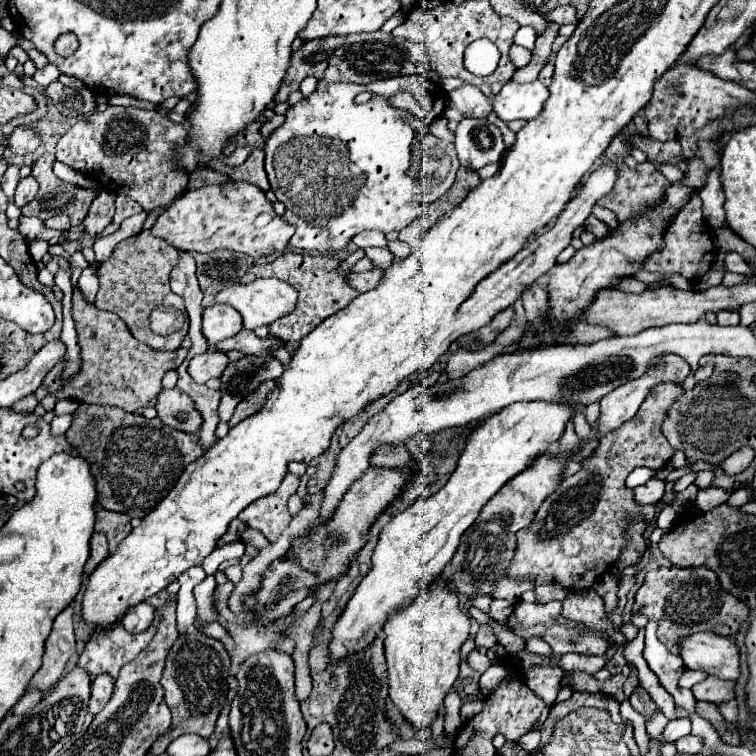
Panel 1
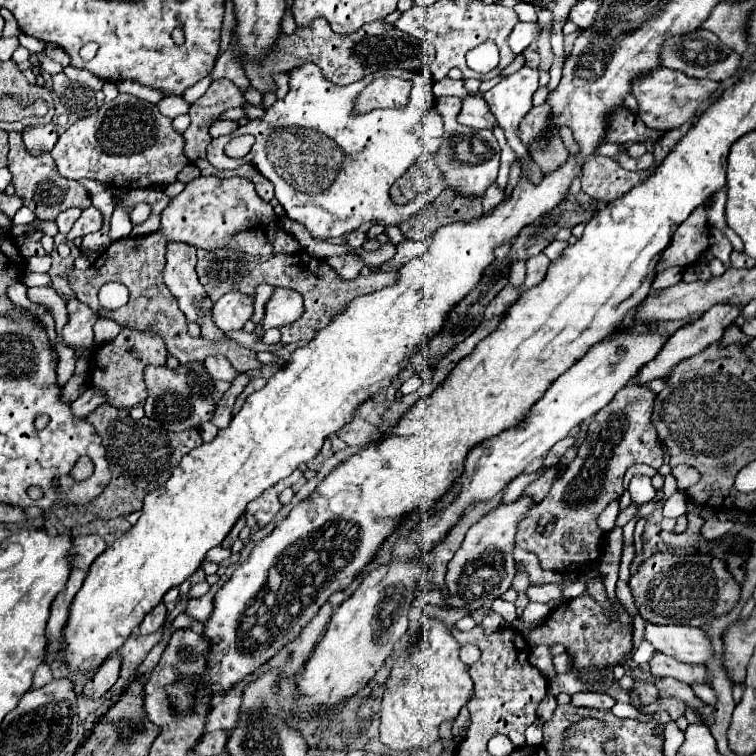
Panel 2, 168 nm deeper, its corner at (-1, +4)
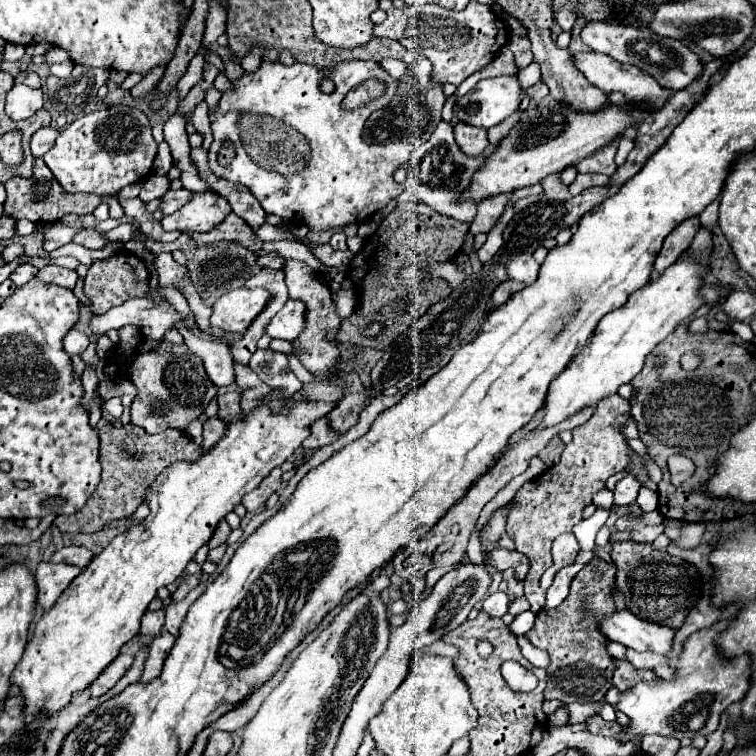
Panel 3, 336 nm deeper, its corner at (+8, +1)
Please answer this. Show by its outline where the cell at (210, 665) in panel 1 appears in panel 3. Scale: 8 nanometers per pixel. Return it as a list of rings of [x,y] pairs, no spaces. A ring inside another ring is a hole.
[[[163,630],[159,636],[153,638],[153,642],[149,644],[149,656],[145,662],[145,672],[143,672],[139,682],[151,682],[153,678],[157,678],[161,674],[163,662],[167,658],[169,650],[173,648],[173,642],[175,642],[175,636],[171,636],[167,630]]]

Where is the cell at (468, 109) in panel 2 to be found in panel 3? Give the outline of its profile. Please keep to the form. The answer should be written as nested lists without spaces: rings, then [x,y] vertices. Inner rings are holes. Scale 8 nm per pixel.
[[[467,124],[455,126],[455,140],[457,140],[457,146],[461,148],[461,152],[467,156],[477,156],[489,146],[487,130],[485,128],[473,128]]]

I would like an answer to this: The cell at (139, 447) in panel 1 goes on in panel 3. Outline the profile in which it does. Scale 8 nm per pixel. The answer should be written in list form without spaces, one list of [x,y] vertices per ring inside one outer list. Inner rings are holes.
[[[105,418],[99,420],[97,430],[99,430],[99,440],[101,440],[99,444],[99,462],[103,468],[101,482],[81,510],[77,510],[71,516],[55,518],[53,524],[61,532],[93,534],[111,520],[133,516],[135,510],[143,504],[149,492],[149,486],[155,482],[155,478],[161,474],[163,468],[167,468],[173,462],[181,462],[181,460],[193,462],[201,454],[201,448],[185,432],[177,432],[177,430],[165,430],[165,432],[149,436],[141,428],[129,424],[121,428],[121,442],[117,442],[115,438],[115,426],[107,422]]]

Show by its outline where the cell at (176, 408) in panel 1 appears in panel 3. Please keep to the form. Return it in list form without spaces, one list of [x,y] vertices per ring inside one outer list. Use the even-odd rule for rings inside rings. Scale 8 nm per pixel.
[[[161,340],[157,348],[139,354],[137,360],[133,360],[133,368],[131,382],[139,394],[131,406],[131,422],[149,434],[165,432],[167,428],[185,430],[191,420],[203,416],[209,402],[217,396],[217,388],[209,380],[201,358],[195,356],[185,342],[171,344]]]

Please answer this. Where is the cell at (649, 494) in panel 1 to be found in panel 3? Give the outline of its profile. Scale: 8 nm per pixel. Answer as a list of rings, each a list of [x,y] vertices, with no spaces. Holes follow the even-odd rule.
[[[627,474],[625,478],[621,478],[617,482],[617,486],[613,490],[615,504],[617,506],[629,506],[629,504],[633,504],[635,498],[637,498],[637,494],[639,494],[639,488],[641,488],[641,482],[635,476]]]

